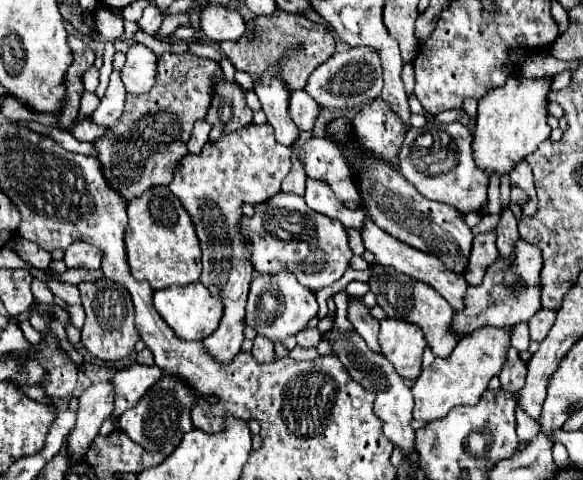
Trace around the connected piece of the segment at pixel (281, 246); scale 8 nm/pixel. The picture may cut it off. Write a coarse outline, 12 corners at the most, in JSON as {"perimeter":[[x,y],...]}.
{"perimeter":[[278,193],[242,217],[258,273],[304,287],[350,267],[340,221]]}

